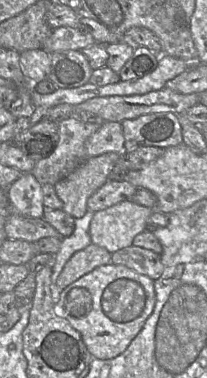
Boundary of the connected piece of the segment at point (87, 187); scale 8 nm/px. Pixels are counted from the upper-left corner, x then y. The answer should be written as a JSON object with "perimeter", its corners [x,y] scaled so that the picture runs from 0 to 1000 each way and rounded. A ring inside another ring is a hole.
{"perimeter":[[[517,405],[464,415],[430,415],[314,474],[261,489],[280,524],[300,532],[300,556],[353,577],[391,577],[425,556],[420,532],[522,476],[527,455],[580,407]]]}

